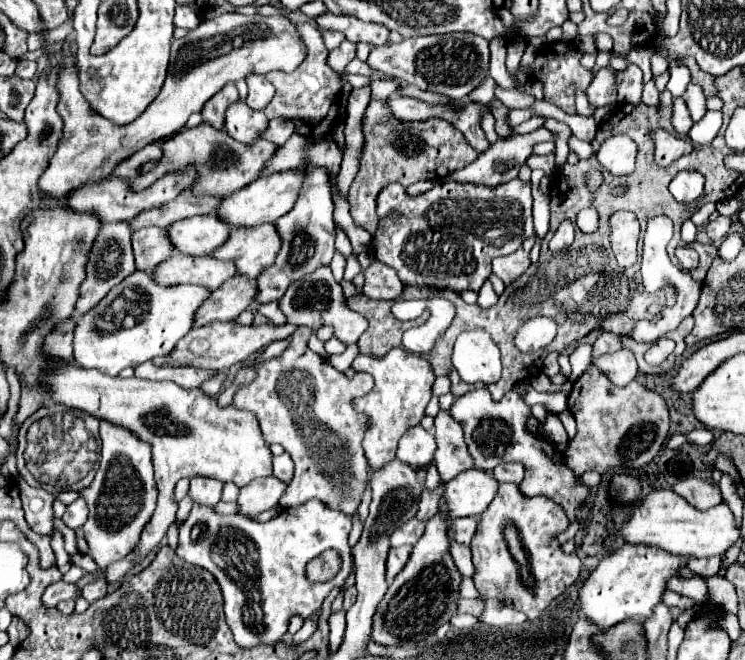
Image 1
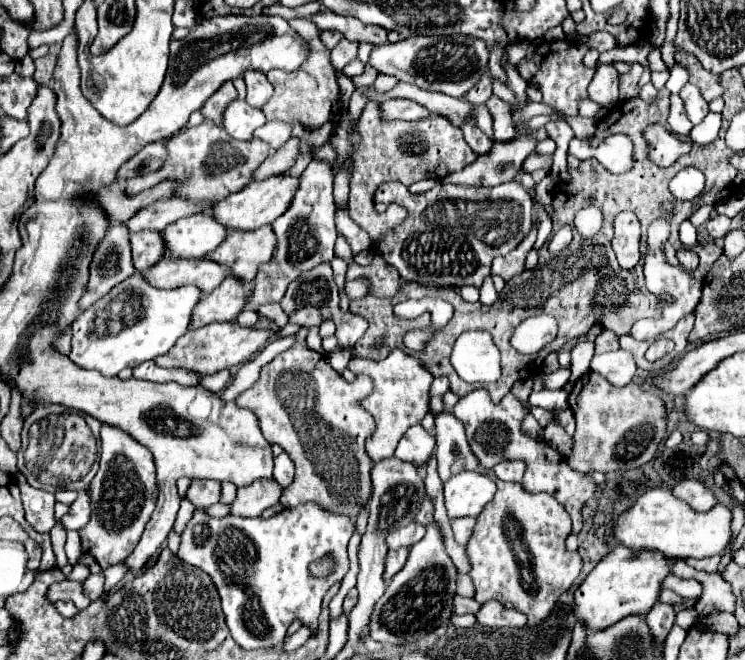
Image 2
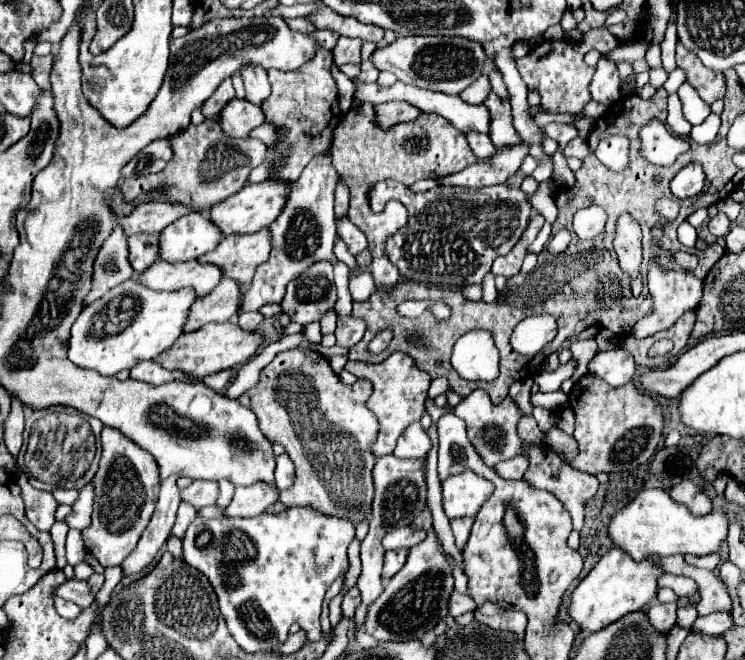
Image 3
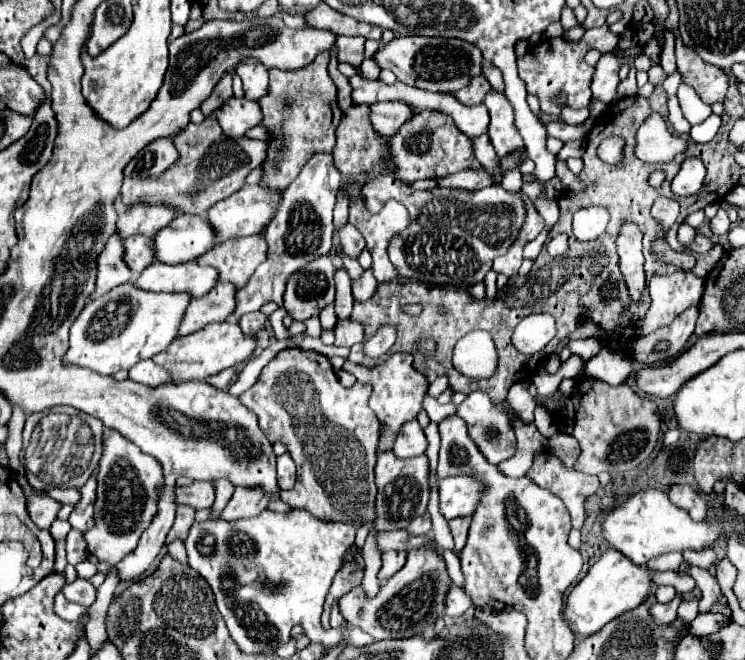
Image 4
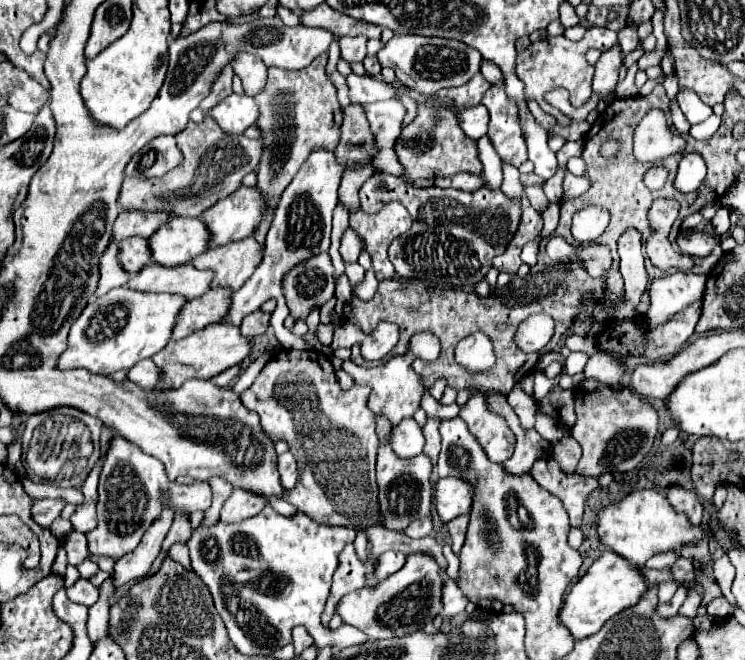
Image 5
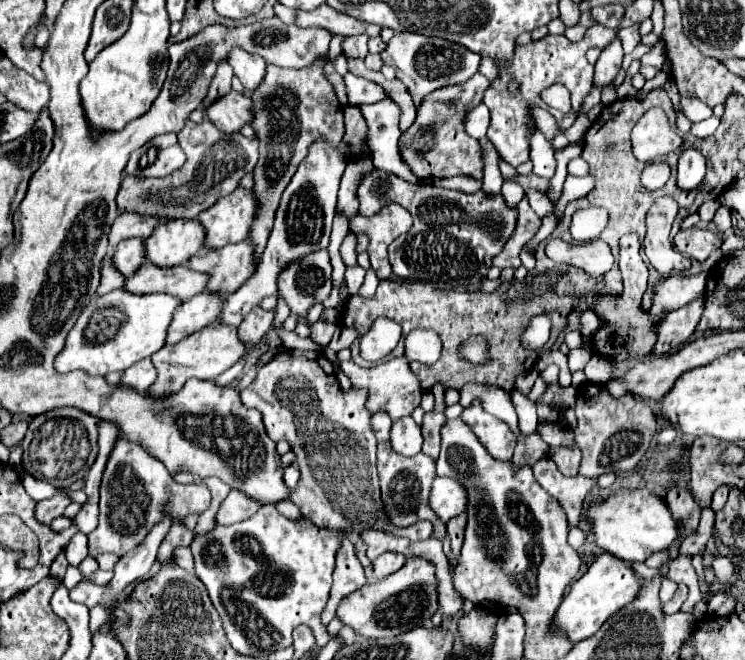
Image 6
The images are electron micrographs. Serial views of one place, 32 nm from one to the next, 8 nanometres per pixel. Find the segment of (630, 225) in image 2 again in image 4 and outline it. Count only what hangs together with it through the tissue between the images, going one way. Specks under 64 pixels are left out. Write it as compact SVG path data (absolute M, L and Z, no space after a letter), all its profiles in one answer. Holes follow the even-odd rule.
M622 222L620 234L616 238L616 250L620 256L620 270L628 282L630 298L638 300L644 286L646 276L642 274L642 232L634 222Z

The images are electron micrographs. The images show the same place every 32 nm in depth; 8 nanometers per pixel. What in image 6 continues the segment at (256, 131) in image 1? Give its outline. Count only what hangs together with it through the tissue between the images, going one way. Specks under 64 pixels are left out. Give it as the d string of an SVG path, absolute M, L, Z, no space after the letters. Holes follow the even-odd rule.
M232 90L230 94L214 102L214 106L208 106L206 116L222 132L234 134L234 132L240 132L246 124L254 120L254 102L250 96L238 94Z

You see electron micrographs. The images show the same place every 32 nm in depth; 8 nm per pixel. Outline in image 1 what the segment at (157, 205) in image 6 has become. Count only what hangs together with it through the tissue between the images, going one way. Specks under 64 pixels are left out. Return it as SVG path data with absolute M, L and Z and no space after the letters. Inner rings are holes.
M200 124L190 130L180 130L178 134L166 138L162 142L162 158L158 160L156 168L150 170L148 174L142 174L136 178L136 190L142 190L150 186L154 180L158 180L166 170L180 170L182 166L198 166L198 186L194 186L192 194L214 194L214 196L230 196L236 190L244 188L246 184L258 180L266 168L266 162L276 154L278 146L268 140L258 140L256 144L242 144L234 142L224 130L214 130L208 124Z

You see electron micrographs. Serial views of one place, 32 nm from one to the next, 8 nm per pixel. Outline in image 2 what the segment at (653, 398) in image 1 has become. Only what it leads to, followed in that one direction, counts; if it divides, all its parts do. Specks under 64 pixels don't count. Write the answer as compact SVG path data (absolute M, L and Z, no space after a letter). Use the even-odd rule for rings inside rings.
M604 330L598 338L596 338L596 350L594 354L604 354L608 350L620 350L620 342L618 342L618 336L610 330ZM586 372L570 390L570 410L576 418L574 446L566 462L576 472L632 470L650 462L666 438L666 406L660 396L646 392L636 382L624 388L612 386L598 372Z

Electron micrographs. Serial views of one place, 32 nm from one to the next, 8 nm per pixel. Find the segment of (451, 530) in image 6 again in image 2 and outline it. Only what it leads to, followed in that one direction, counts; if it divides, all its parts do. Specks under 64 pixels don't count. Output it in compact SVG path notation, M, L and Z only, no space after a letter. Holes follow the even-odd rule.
M458 518L458 520L450 520L452 524L452 532L458 544L468 544L470 534L474 532L476 526L476 518Z

